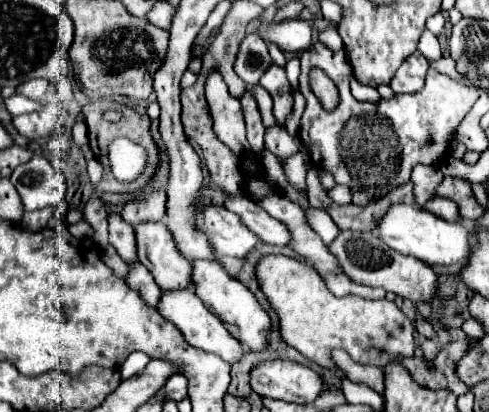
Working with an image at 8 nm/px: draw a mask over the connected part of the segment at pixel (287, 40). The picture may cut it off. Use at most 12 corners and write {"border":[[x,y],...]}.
{"border":[[308,21],[262,23],[256,33],[282,51],[300,53],[312,45]]}

